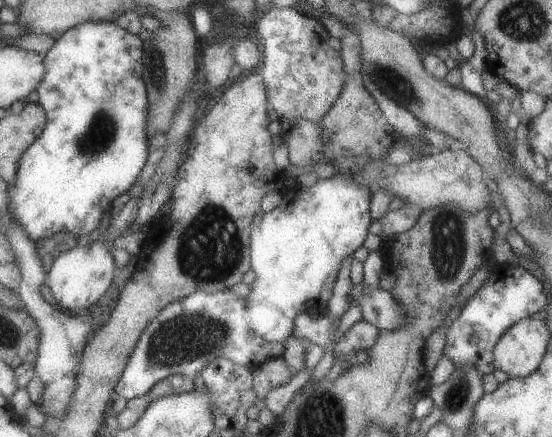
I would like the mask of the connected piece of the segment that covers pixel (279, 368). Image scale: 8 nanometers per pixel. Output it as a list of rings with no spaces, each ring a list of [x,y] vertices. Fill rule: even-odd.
[[[283,356],[269,358],[252,370],[252,374],[258,400],[266,398],[266,394],[273,388],[288,384],[296,375],[290,370]]]

